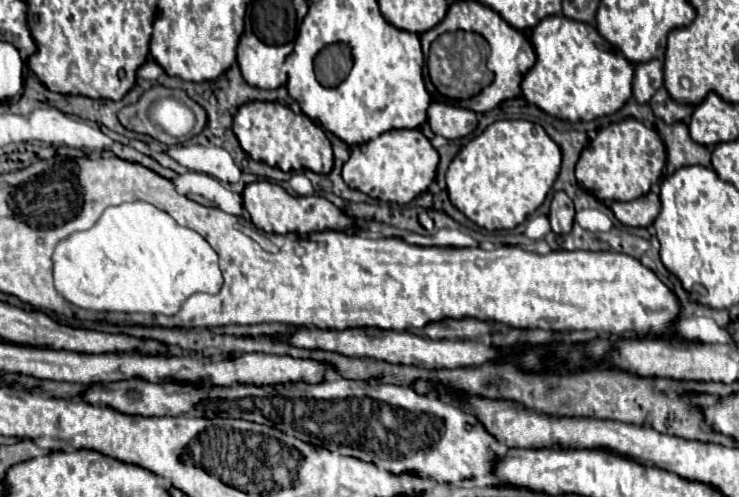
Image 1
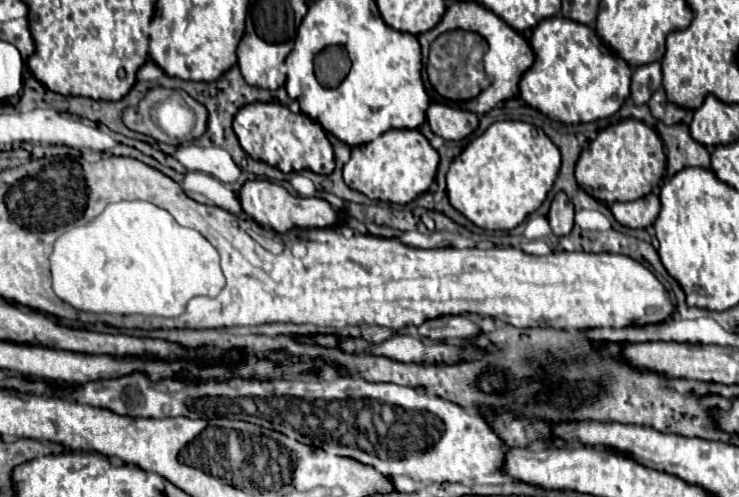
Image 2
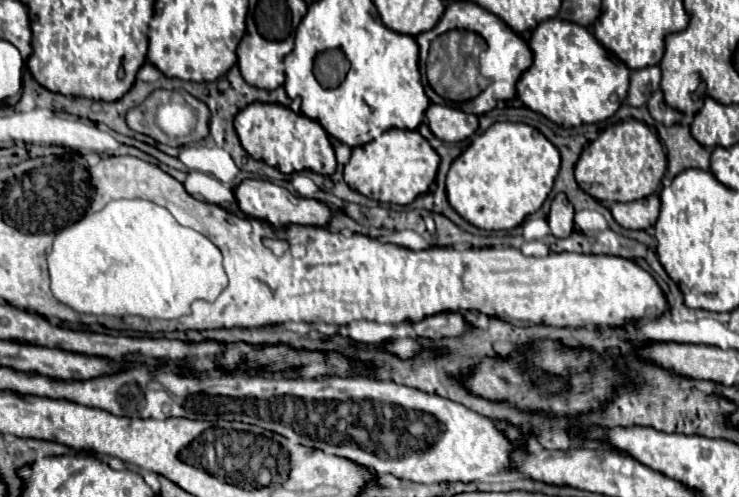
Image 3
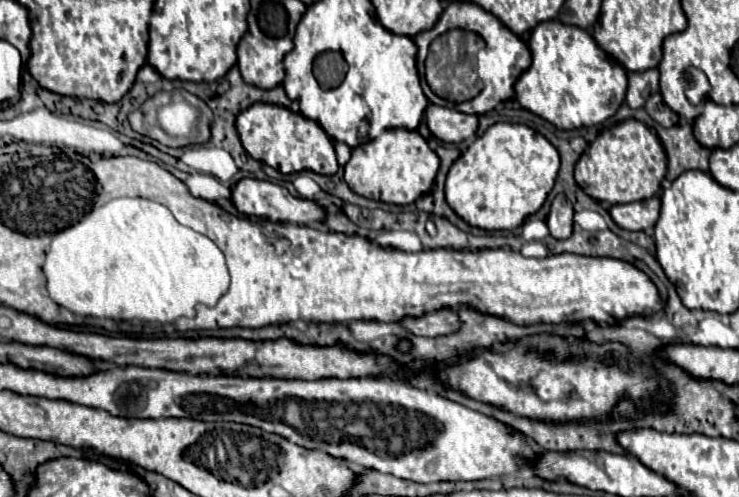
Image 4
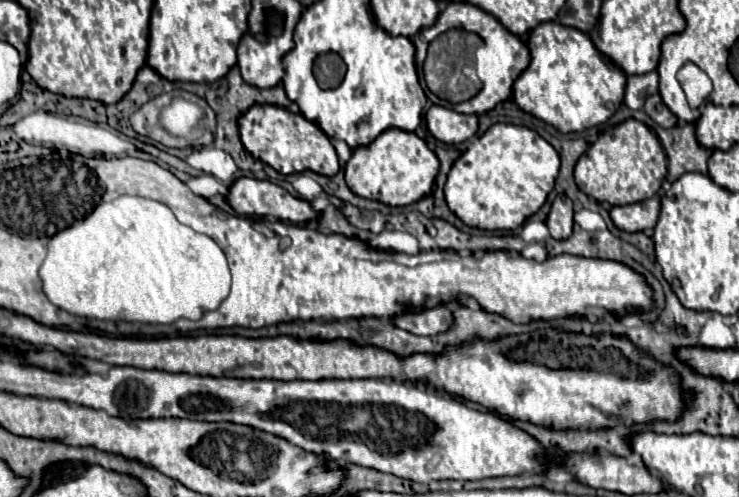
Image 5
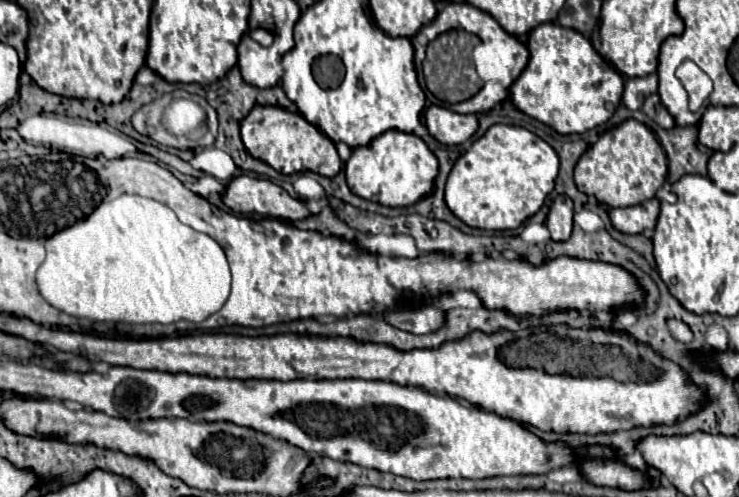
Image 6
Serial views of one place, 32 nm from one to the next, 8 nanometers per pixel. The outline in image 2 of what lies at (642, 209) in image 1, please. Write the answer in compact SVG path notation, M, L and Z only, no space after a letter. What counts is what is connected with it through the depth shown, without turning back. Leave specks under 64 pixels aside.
M648 194L632 202L614 202L610 210L622 226L648 228L650 224L654 224L660 212L660 198L656 194Z

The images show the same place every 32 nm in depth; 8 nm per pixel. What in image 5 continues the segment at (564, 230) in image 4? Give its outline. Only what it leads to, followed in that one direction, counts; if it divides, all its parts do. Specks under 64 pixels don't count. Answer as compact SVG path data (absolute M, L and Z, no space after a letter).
M558 194L556 200L552 202L550 214L546 218L546 226L548 226L552 238L566 240L572 234L572 224L574 224L572 214L574 214L572 202L564 194Z

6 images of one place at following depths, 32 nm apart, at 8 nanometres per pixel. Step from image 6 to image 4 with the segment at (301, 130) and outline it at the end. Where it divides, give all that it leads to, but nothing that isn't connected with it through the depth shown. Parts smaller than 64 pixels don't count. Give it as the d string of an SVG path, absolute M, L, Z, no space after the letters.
M252 104L246 112L236 116L236 128L244 150L260 162L280 170L282 174L312 170L316 174L332 176L338 170L334 146L322 126L302 114L296 114L276 104Z

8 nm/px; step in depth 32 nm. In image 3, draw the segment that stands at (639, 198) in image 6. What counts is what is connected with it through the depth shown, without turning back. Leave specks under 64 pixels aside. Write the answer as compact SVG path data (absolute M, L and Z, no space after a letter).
M634 118L622 120L602 130L600 136L590 142L588 152L584 150L576 162L578 186L600 202L632 202L646 198L660 188L664 172L666 154L658 134Z

